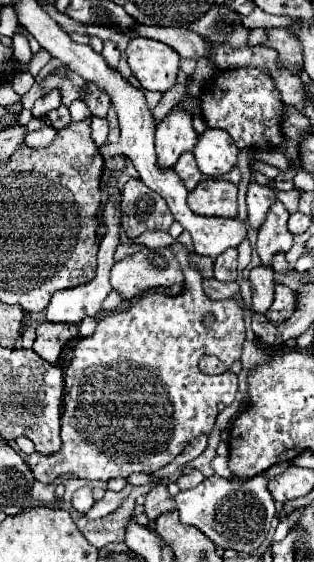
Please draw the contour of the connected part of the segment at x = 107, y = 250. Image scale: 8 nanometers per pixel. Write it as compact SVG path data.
M116 155L112 159L106 159L104 161L106 167L110 171L114 171L114 179L112 179L112 187L108 189L108 203L104 205L104 211L102 211L102 221L106 225L106 235L104 239L100 241L100 251L98 251L98 271L96 271L96 277L92 281L88 281L86 285L80 285L76 289L64 289L64 291L58 291L54 293L54 297L50 299L48 307L46 307L46 321L50 323L74 323L78 325L84 317L96 317L100 311L102 311L102 301L108 297L108 293L112 291L112 285L110 285L110 269L114 265L114 249L118 245L118 221L120 221L120 209L116 207L116 199L120 199L120 191L118 191L118 175L120 171L124 169L126 165L126 159Z

